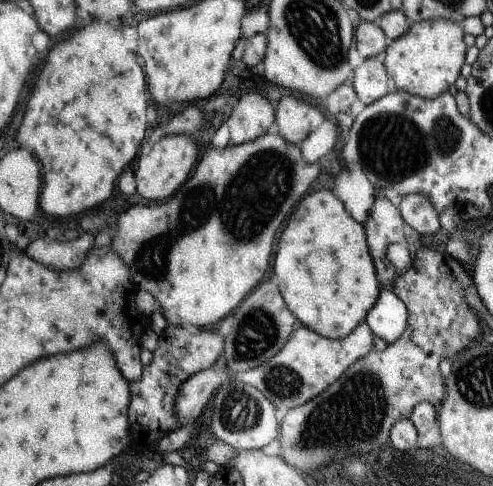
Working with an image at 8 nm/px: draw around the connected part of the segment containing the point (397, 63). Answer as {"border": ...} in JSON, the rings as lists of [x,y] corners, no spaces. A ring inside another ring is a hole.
{"border":[[[444,17],[415,22],[401,37],[387,45],[381,59],[397,90],[433,99],[455,84],[466,54],[462,27],[458,21]]]}

